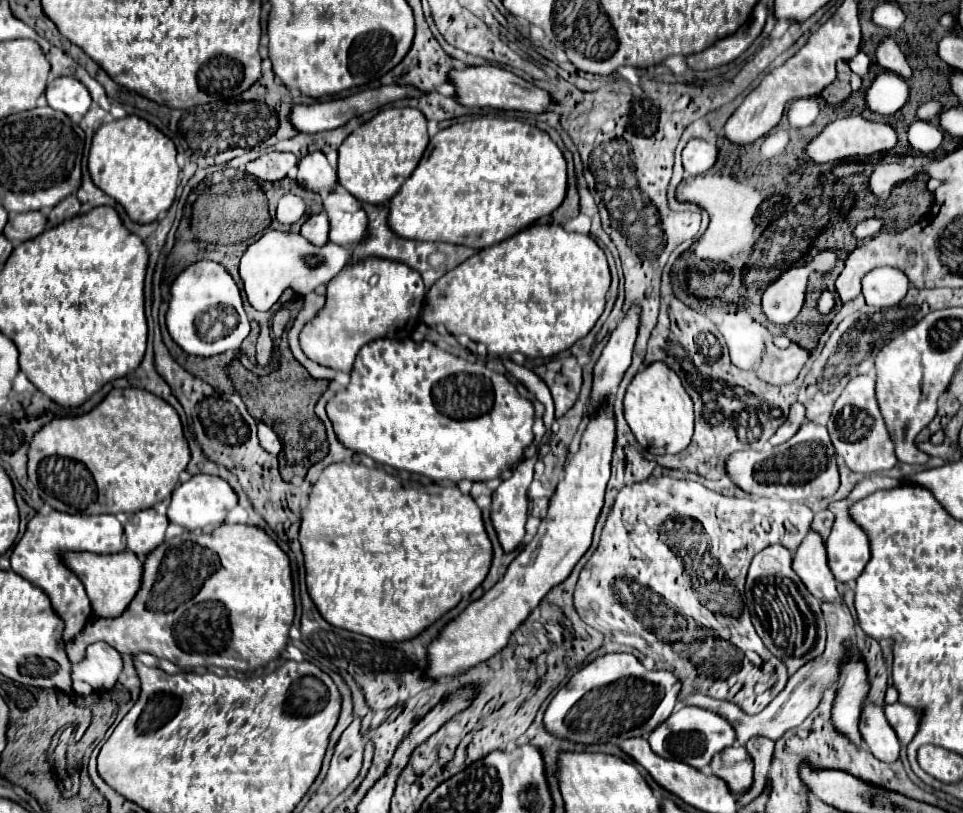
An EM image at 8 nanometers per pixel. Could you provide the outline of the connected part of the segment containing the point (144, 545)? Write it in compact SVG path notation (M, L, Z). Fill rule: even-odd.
M145 509L129 515L125 523L127 549L145 557L147 553L151 553L151 549L161 545L167 525L169 525L167 517L157 515L155 509Z

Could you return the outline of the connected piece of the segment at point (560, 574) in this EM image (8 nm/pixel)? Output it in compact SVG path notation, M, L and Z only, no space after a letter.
M605 405L601 413L593 413L581 435L579 451L565 463L565 479L557 485L549 503L549 513L541 519L539 531L525 543L523 551L513 559L503 579L499 579L481 599L473 601L461 615L451 619L427 647L427 679L451 677L467 671L477 663L499 653L511 633L527 619L545 593L569 577L575 563L591 545L593 529L603 507L603 493L611 471L611 453L615 441L615 425L611 407Z

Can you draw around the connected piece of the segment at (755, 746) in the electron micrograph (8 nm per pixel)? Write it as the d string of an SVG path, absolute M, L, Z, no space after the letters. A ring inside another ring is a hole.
M751 737L745 747L749 749L749 755L755 761L755 781L759 781L759 775L767 775L769 773L775 741L767 739L767 737Z

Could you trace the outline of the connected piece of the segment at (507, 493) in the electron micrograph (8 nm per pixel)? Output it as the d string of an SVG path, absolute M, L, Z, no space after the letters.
M537 457L523 459L509 479L491 495L491 525L503 551L513 551L523 545L527 521L527 489L533 481L533 465Z

